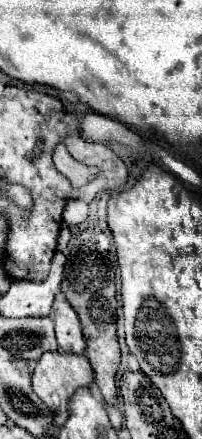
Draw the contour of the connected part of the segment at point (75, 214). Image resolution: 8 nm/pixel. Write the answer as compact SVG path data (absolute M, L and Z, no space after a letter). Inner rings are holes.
M69 200L63 212L63 224L73 230L77 226L81 226L85 220L89 218L89 204L81 202L81 200Z

